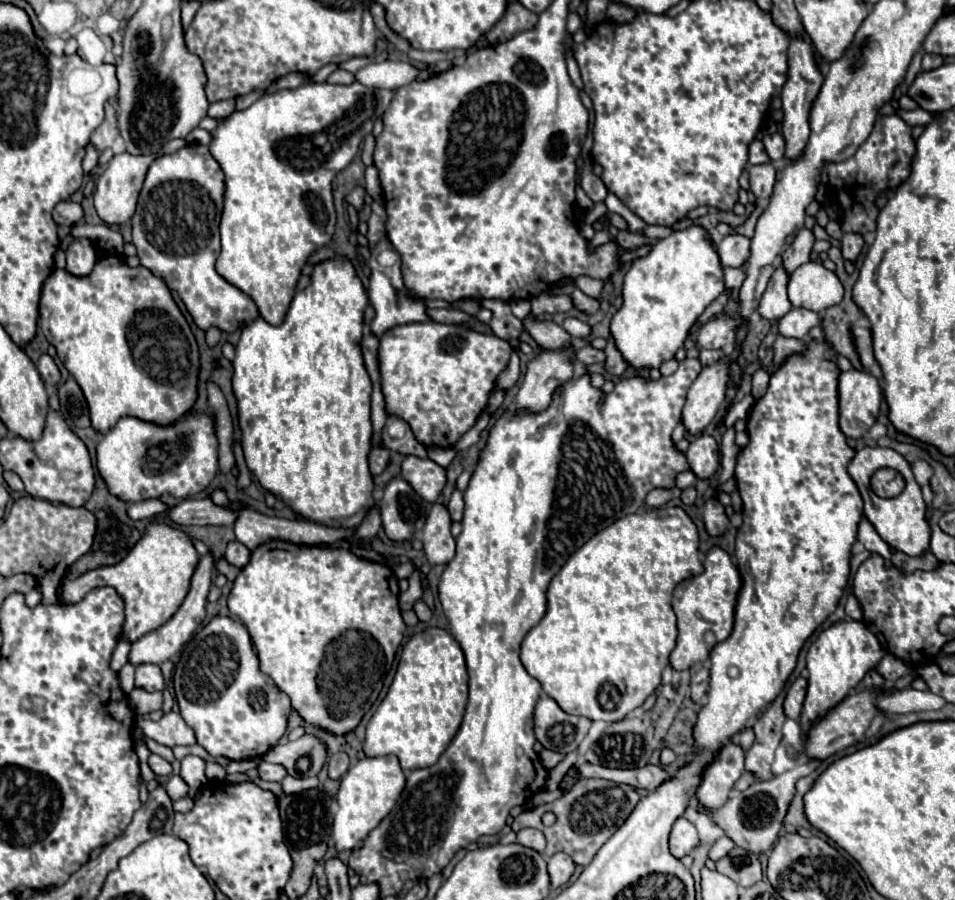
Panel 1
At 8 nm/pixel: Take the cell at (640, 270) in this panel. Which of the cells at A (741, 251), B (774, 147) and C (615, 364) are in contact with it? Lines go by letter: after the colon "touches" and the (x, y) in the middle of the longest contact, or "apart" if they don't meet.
A: touches (717, 255)
B: apart
C: touches (619, 352)

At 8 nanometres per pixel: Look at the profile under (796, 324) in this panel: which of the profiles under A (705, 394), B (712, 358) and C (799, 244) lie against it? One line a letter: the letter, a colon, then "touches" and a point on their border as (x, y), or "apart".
A: apart
B: apart
C: apart

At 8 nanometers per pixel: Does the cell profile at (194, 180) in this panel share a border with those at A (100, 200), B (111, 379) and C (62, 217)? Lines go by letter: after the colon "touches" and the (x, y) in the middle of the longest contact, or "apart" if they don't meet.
A: touches (141, 188)
B: touches (156, 276)
C: apart

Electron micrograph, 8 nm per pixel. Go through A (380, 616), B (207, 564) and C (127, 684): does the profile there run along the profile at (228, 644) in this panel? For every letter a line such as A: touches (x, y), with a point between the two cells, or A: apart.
A: touches (259, 659)
B: touches (190, 638)
C: apart

